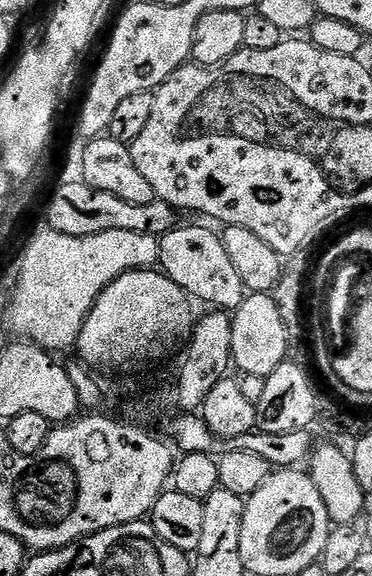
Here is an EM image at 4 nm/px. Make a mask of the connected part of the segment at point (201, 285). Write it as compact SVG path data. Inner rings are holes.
M176 226L165 236L159 237L159 241L159 267L164 275L170 277L189 298L196 302L201 300L202 303L208 304L204 306L211 306L216 310L234 310L238 306L242 306L246 295L244 283L242 278L238 278L234 265L230 262L229 256L226 255L223 239L217 233L215 236L208 228L180 228L180 226Z

